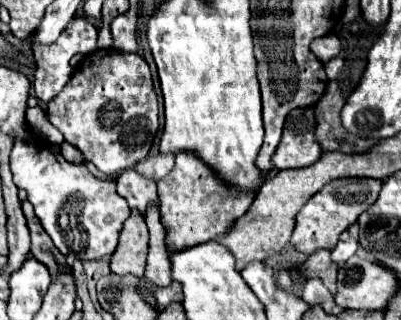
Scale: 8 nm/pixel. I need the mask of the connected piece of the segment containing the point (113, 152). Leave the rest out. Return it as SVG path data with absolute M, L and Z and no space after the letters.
M97 49L85 55L81 67L75 69L71 81L63 87L63 91L57 97L49 101L47 115L49 115L49 121L63 133L65 141L75 145L83 153L83 157L91 161L101 173L113 175L117 171L133 169L139 161L147 157L159 127L157 95L153 89L149 65L145 63L143 57L135 53Z

